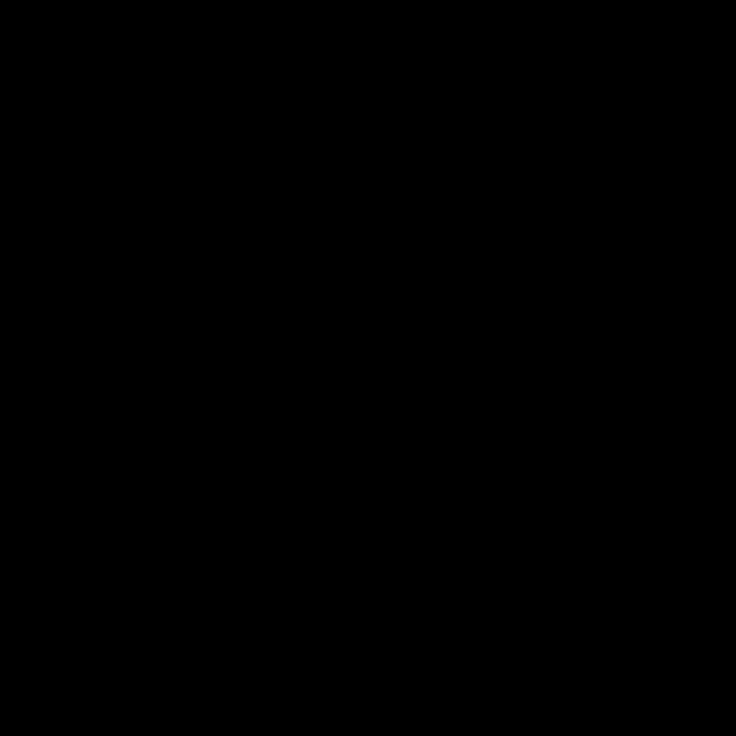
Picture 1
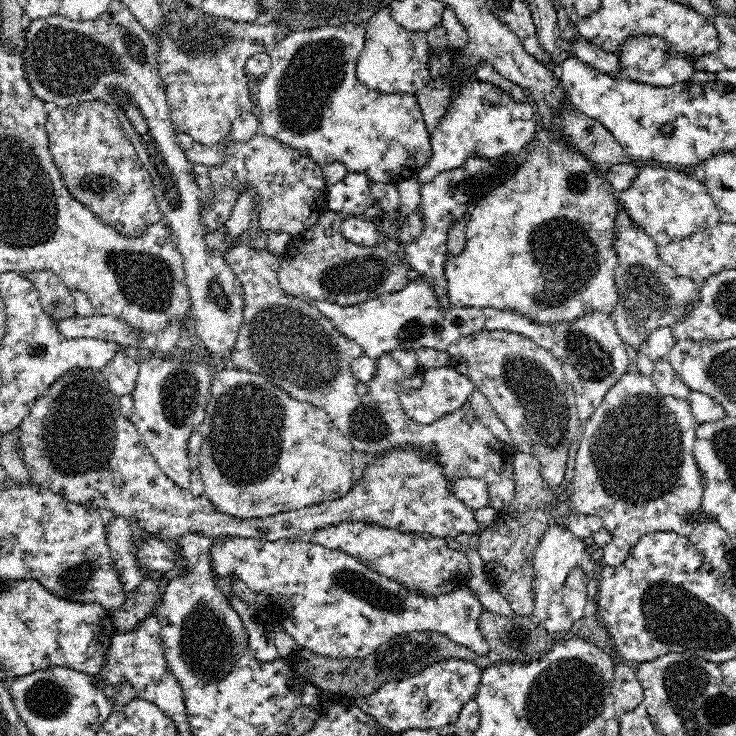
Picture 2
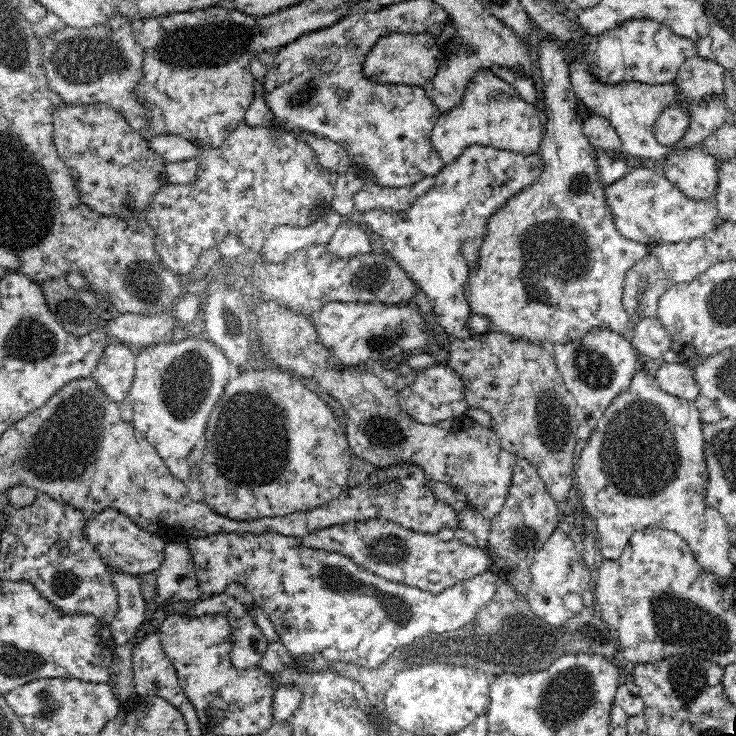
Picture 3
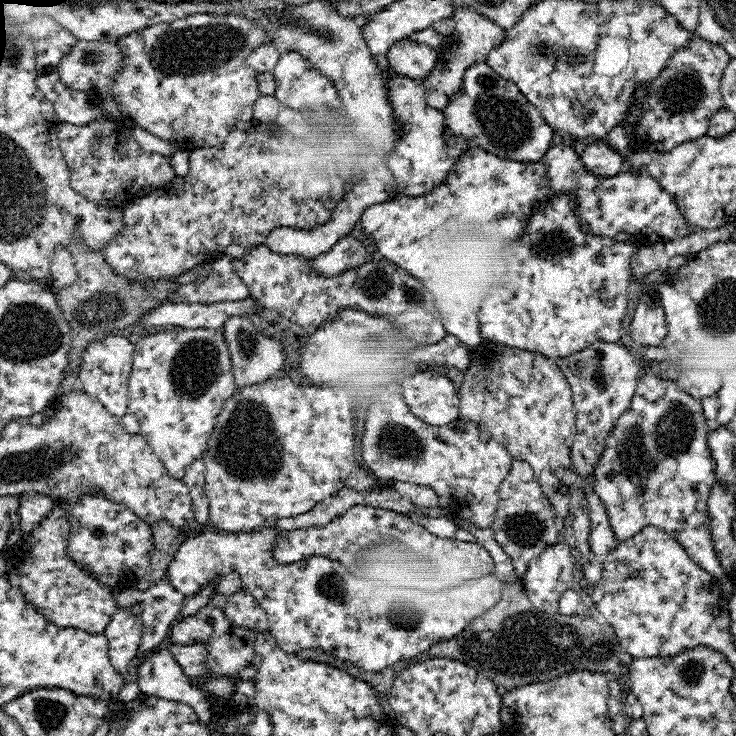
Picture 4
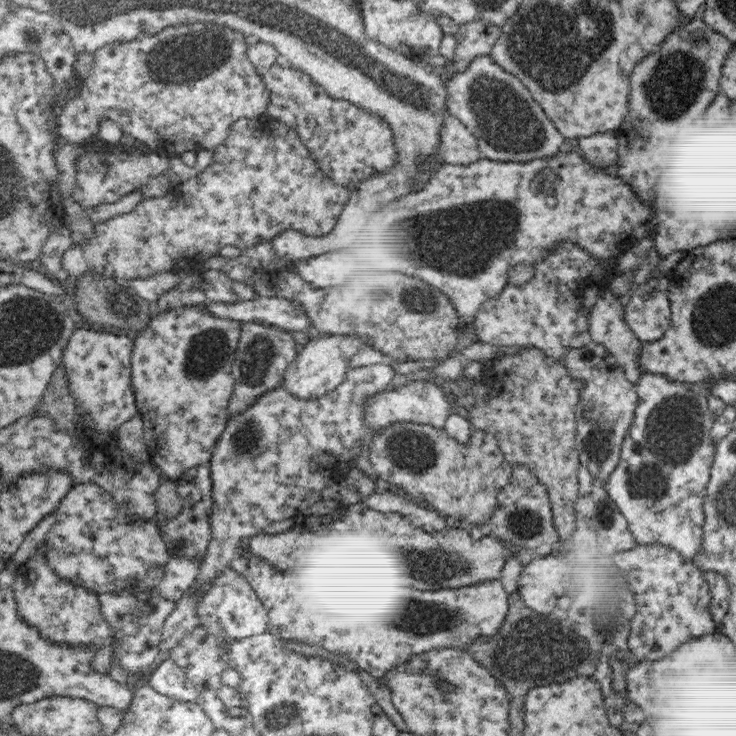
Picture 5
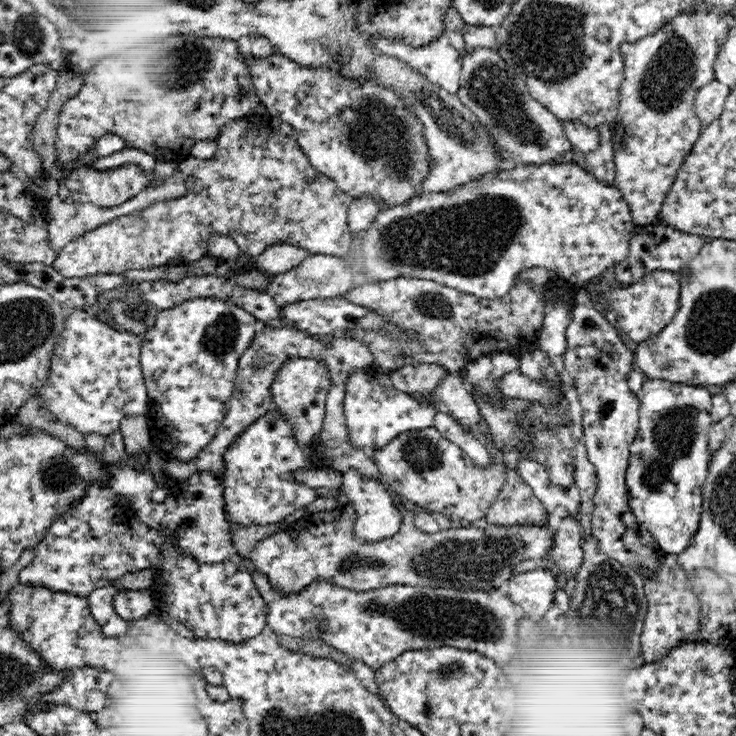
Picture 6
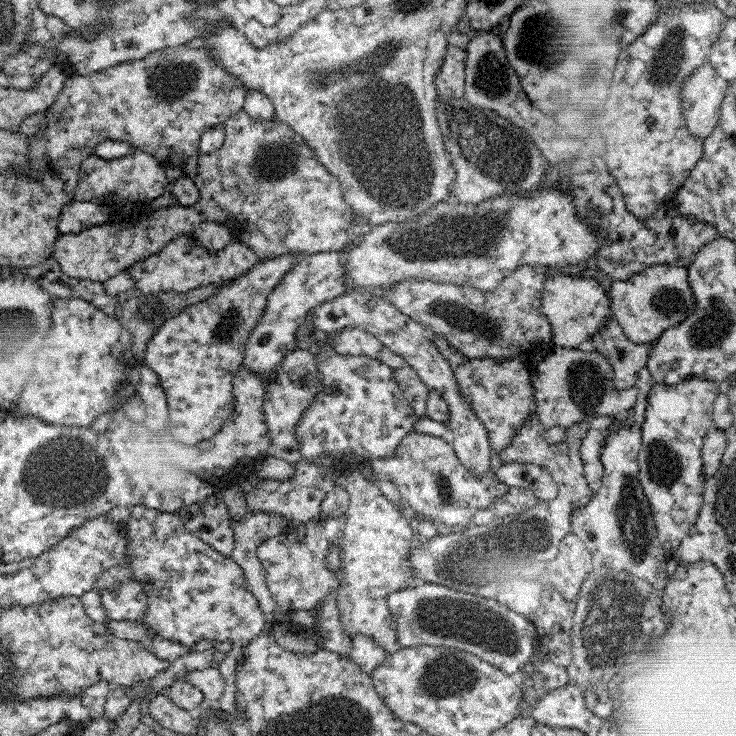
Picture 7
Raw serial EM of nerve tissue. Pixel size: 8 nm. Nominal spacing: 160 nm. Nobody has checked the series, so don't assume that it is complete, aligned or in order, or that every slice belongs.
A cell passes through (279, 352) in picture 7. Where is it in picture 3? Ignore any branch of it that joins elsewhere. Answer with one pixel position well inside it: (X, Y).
(349, 240)

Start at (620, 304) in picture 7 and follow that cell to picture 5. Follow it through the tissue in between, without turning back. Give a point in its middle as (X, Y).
(648, 313)

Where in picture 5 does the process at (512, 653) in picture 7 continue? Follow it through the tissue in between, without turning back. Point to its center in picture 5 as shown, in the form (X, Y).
(378, 627)

